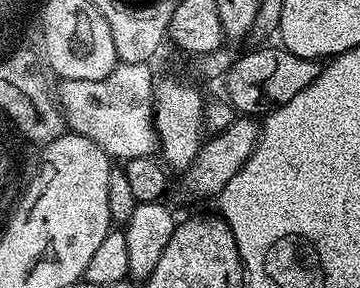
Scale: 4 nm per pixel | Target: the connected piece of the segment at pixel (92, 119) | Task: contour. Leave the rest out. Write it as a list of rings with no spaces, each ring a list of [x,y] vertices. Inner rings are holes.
[[[118,63],[109,77],[99,81],[61,80],[59,103],[66,125],[76,135],[91,138],[111,158],[124,162],[158,151],[157,131],[153,129],[155,75],[149,64]]]

